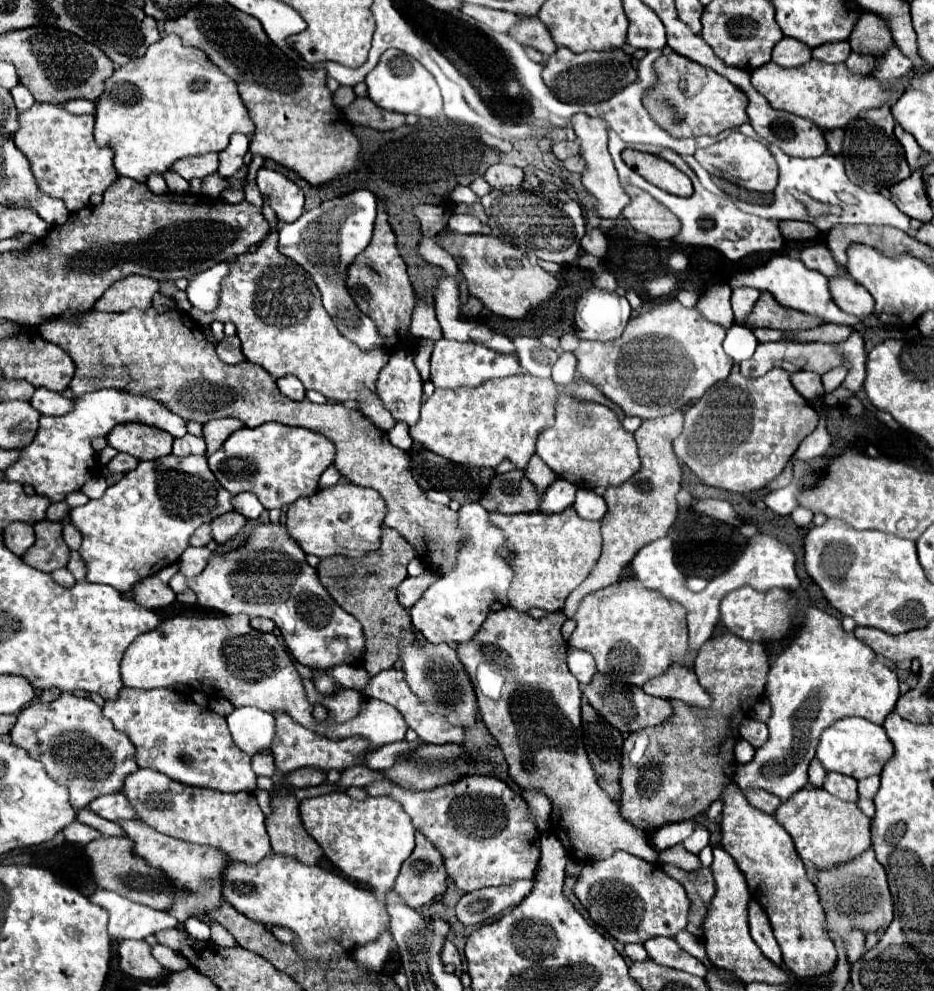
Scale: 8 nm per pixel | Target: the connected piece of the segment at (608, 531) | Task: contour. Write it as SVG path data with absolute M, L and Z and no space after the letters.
M673 412L669 416L645 420L637 432L635 440L639 446L639 456L641 456L641 470L633 474L625 484L621 486L611 486L605 492L605 502L609 506L603 522L601 522L601 532L603 532L603 552L601 558L597 560L595 568L587 576L587 580L575 588L567 602L565 602L565 616L573 618L577 612L579 602L583 596L589 592L601 590L609 584L615 584L621 576L621 570L631 562L633 554L641 550L645 544L667 536L667 530L673 526L675 516L677 516L677 492L681 488L681 466L679 460L673 452L673 440L681 434L683 430L683 412Z

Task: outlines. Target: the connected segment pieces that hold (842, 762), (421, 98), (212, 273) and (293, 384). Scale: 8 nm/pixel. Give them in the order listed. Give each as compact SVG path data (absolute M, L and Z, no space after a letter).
M847 716L833 722L829 728L823 730L817 746L817 760L825 766L825 770L845 774L855 780L881 774L883 766L891 760L891 756L893 756L893 744L885 734L885 728L861 716Z
M385 50L375 70L367 74L365 82L369 88L369 98L385 110L397 110L401 114L415 114L423 118L437 118L441 112L441 92L433 74L401 50Z
M219 262L213 268L199 272L187 286L187 296L193 308L201 312L213 312L219 304L221 280L229 274L231 262Z
M283 376L283 378L277 380L277 386L291 400L305 398L305 388L303 388L303 384L301 384L301 380L297 376Z

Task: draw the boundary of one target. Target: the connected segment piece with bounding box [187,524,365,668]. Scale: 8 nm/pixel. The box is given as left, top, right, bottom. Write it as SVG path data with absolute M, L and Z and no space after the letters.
M261 524L249 534L247 542L237 550L231 550L227 554L213 552L205 570L199 576L189 578L187 586L197 594L201 606L209 606L225 614L247 614L249 618L263 616L273 620L281 630L293 658L309 668L331 668L337 664L351 664L351 666L363 664L365 636L359 620L349 612L345 612L329 596L325 586L319 582L317 570L307 564L305 552L289 536L289 530L283 524Z

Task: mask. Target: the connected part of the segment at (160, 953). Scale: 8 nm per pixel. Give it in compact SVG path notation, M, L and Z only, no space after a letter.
M155 944L155 946L151 948L151 952L155 954L155 960L170 972L177 972L177 970L183 970L185 966L189 966L189 962L187 962L183 956L175 954L175 952L173 952L171 948L167 948L167 946Z

